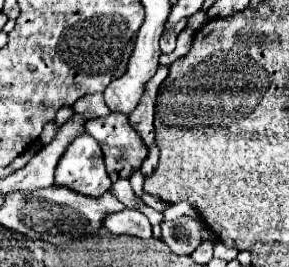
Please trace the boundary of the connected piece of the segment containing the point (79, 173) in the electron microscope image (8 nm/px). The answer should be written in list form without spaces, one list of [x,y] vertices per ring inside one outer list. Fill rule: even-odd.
[[[83,133],[65,149],[65,153],[59,159],[57,169],[55,169],[55,185],[65,185],[65,187],[69,187],[69,189],[73,189],[77,193],[91,195],[91,197],[101,197],[109,189],[111,179],[109,179],[109,175],[105,171],[103,153],[101,153],[99,143],[93,137]]]

